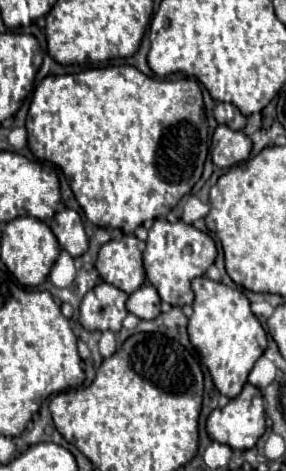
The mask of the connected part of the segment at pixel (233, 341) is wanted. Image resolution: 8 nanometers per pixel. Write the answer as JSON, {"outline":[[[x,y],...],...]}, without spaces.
{"outline":[[[198,277],[192,281],[192,291],[194,315],[188,321],[190,343],[200,351],[202,363],[208,367],[216,389],[228,399],[234,399],[240,395],[248,373],[268,345],[266,333],[260,321],[252,315],[246,295],[242,295],[238,289],[226,287],[224,283],[212,281],[208,277]]]}

